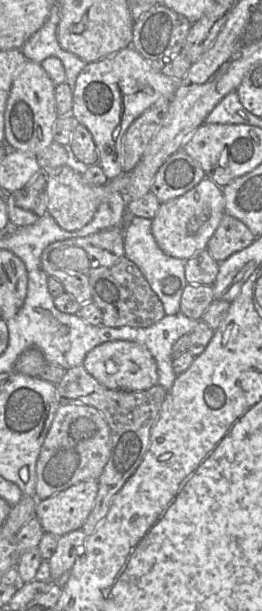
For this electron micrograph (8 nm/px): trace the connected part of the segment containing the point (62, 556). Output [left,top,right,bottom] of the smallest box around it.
[48,529,86,582]

